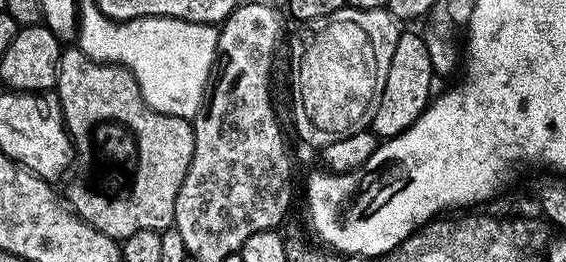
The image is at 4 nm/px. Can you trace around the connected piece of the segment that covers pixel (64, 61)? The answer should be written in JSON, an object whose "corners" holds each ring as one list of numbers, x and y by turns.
{"corners":[[78,47,64,48,59,54,59,74,55,80,54,92,59,98,59,106,63,112,63,118,67,124,67,134,71,137,71,144,75,146,75,160,66,174,67,197,65,201,74,213,85,223,101,231,111,238,122,241,129,235,141,230,157,230,172,228,175,224,175,208,177,207,177,191,181,191,181,183,185,183,185,171,189,171,189,163,193,161,193,143,195,142,195,126,186,117,177,115,165,115,161,111,153,111,149,103,139,90,137,79,123,65,113,65,106,61,94,61,89,55,85,55]]}

